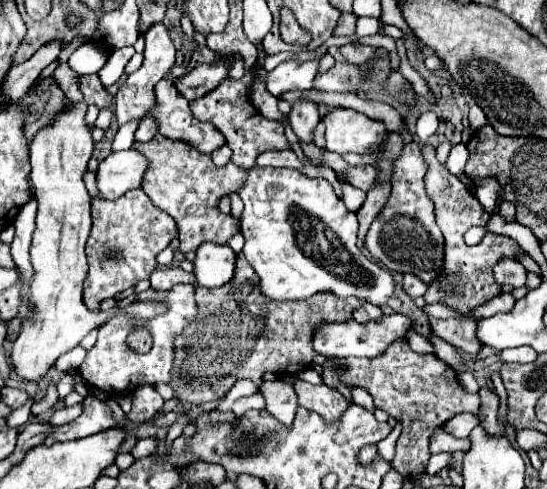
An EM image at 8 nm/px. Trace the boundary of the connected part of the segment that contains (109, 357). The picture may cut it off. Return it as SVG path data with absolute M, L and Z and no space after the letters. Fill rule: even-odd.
M176 284L172 290L156 292L146 290L138 294L138 300L150 300L160 298L168 304L168 312L162 316L156 316L152 320L136 320L130 322L128 318L120 318L118 322L106 322L102 328L98 328L98 340L96 346L88 350L84 364L80 366L82 378L94 386L96 390L102 390L106 394L118 394L118 392L132 392L140 384L158 384L158 382L170 382L172 362L174 362L174 336L178 336L194 318L196 318L196 302L194 302L194 286L190 284ZM132 326L146 326L154 338L154 346L146 354L138 354L126 346L126 336Z

